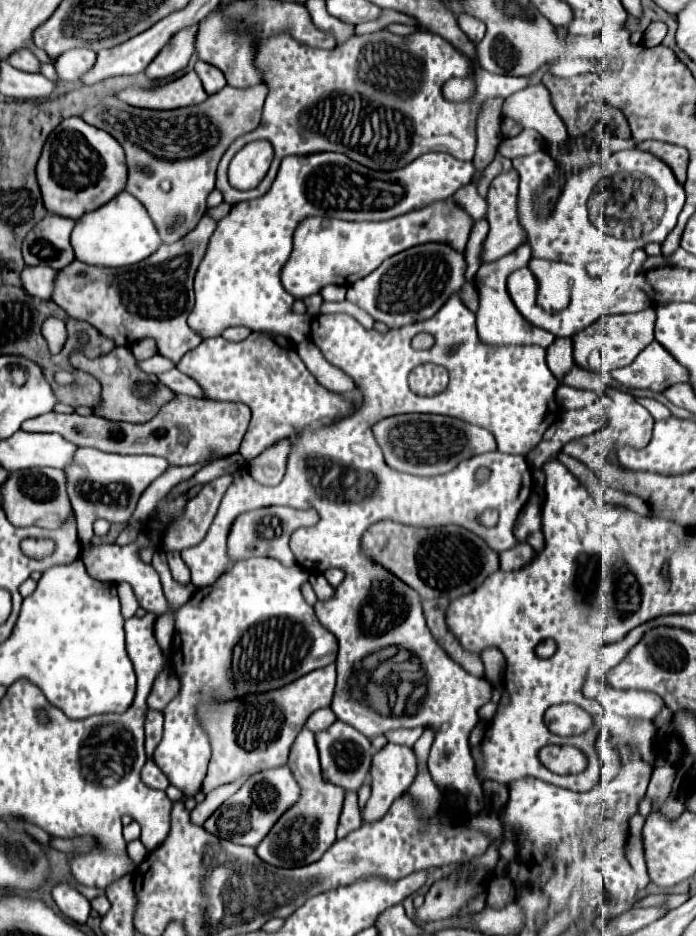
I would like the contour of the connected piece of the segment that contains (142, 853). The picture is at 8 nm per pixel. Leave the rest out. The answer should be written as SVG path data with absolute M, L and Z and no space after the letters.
M140 840L128 842L128 856L130 856L136 864L140 864L140 862L146 858L146 854L148 854L148 850L144 848L144 844L142 844Z

